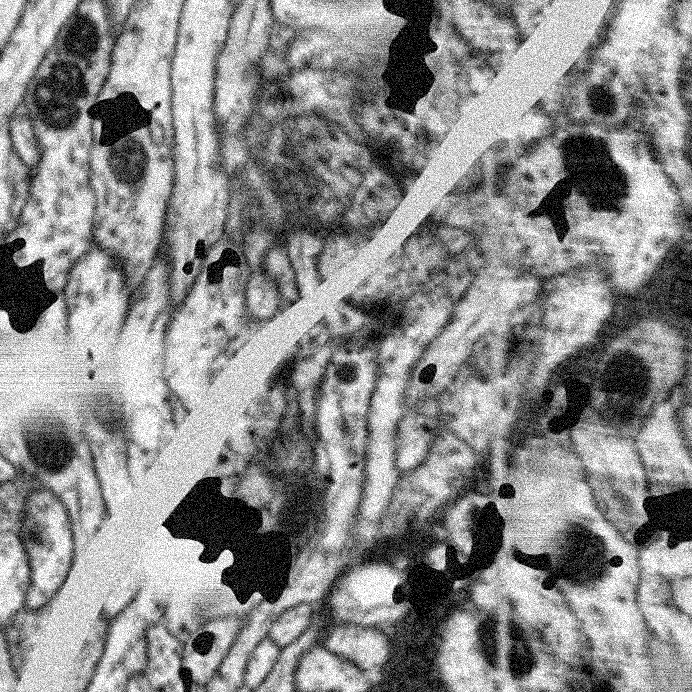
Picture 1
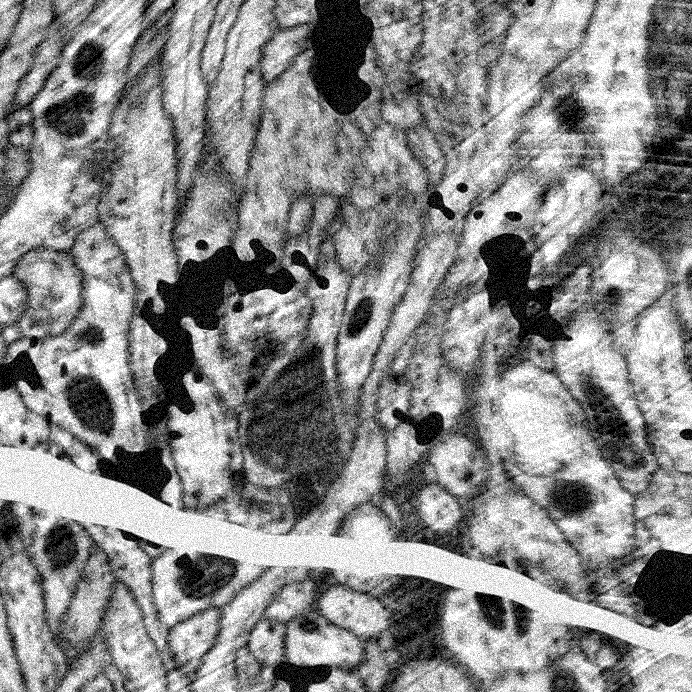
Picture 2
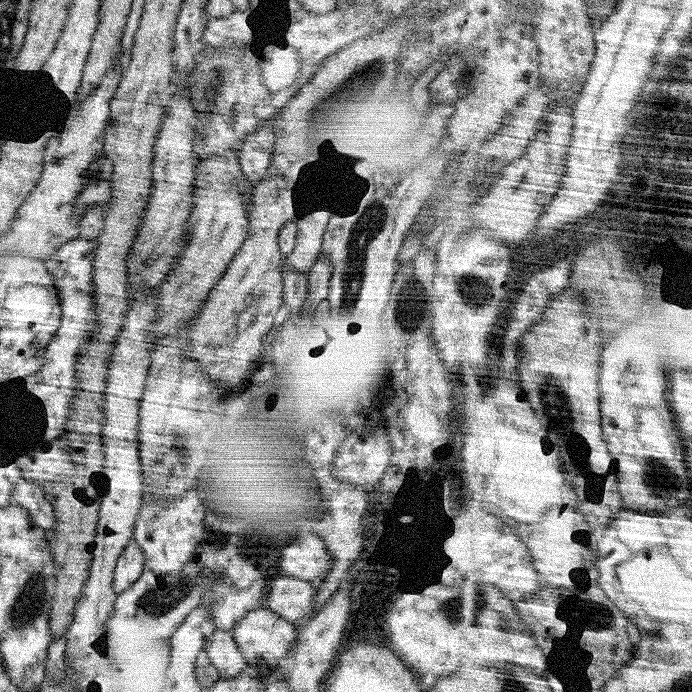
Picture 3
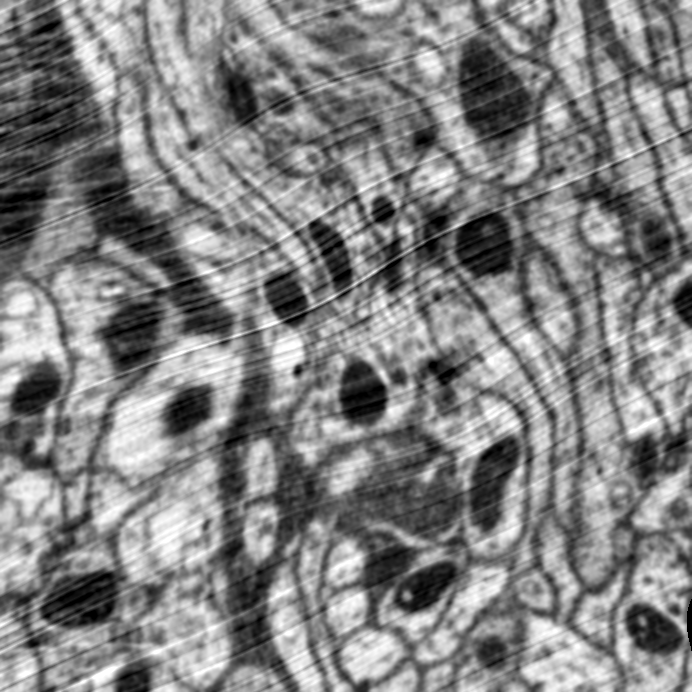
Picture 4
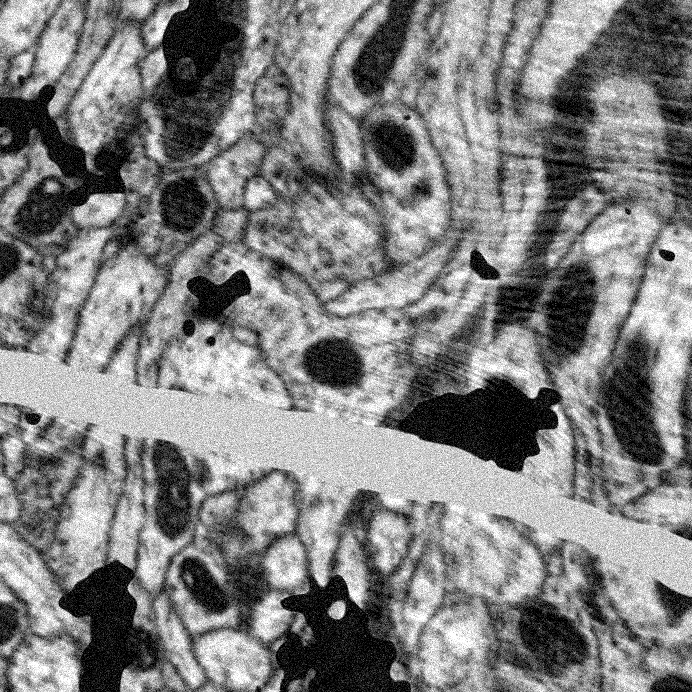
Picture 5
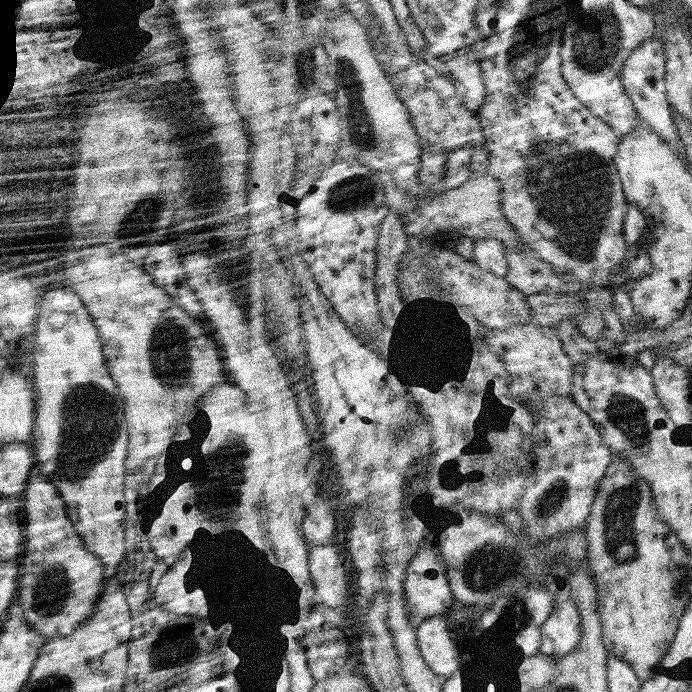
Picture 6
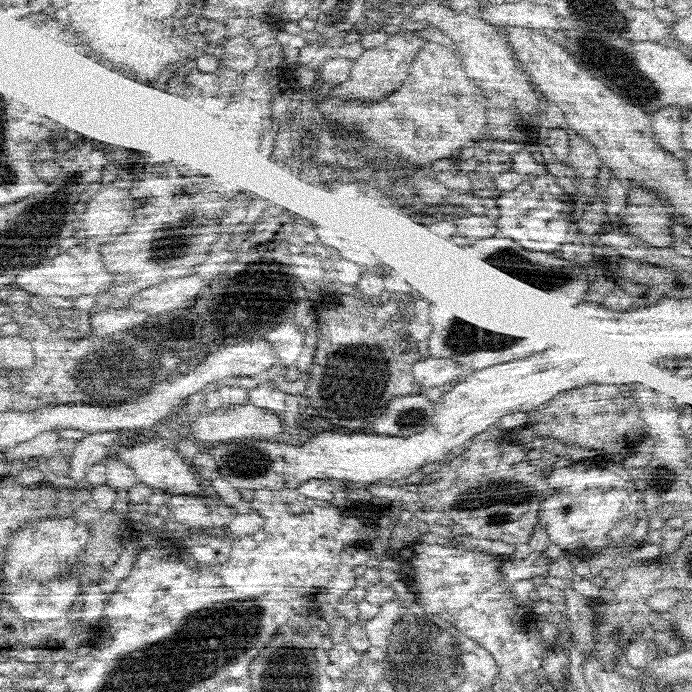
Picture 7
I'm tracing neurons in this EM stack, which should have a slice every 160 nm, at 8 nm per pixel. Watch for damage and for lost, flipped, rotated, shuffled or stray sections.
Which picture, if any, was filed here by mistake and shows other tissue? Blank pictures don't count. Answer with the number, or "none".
7

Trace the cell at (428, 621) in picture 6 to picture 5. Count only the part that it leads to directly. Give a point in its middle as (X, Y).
(272, 616)

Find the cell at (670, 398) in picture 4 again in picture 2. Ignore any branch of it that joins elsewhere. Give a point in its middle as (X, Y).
(53, 281)

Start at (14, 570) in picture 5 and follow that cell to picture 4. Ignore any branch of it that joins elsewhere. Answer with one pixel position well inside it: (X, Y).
(591, 617)

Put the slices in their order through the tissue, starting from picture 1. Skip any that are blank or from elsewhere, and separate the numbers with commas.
1, 2, 3, 4, 5, 6

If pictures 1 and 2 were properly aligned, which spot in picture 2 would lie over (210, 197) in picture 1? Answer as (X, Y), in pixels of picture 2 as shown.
(235, 167)

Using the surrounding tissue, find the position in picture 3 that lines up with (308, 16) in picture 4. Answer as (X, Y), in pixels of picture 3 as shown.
(362, 10)

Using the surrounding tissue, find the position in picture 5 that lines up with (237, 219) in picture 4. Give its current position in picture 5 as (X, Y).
(485, 235)

